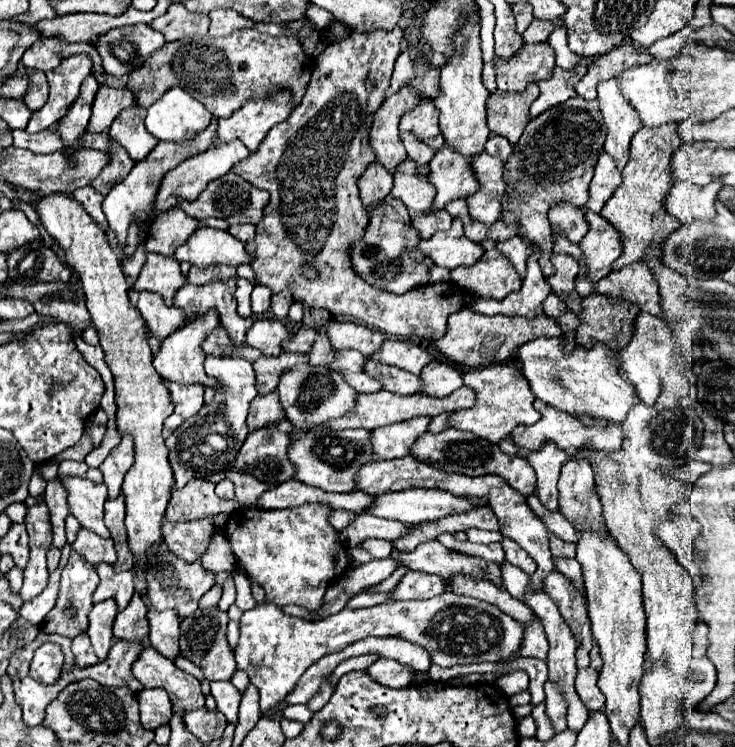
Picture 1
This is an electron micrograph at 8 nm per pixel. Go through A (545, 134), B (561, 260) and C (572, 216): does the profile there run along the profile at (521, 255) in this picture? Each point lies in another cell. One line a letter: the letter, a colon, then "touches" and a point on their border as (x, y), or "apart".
A: touches (527, 241)
B: apart
C: apart

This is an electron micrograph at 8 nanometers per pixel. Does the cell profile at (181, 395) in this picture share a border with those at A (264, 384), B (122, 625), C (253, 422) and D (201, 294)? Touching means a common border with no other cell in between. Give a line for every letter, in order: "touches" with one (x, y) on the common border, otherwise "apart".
A: apart
B: apart
C: apart
D: apart

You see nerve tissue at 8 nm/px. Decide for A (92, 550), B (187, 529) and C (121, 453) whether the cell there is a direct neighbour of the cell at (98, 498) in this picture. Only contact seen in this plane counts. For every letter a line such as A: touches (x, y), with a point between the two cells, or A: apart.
A: touches (95, 533)
B: apart
C: touches (106, 489)

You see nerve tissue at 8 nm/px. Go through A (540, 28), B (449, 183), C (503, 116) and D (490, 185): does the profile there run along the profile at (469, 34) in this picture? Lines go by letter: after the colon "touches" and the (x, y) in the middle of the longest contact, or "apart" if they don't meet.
A: apart
B: touches (456, 151)
C: touches (485, 114)
D: touches (476, 154)

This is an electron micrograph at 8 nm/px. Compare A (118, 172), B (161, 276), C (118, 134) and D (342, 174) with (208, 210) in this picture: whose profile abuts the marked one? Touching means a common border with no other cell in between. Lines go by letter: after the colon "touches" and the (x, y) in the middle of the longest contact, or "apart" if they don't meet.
A: apart
B: apart
C: apart
D: touches (256, 187)

